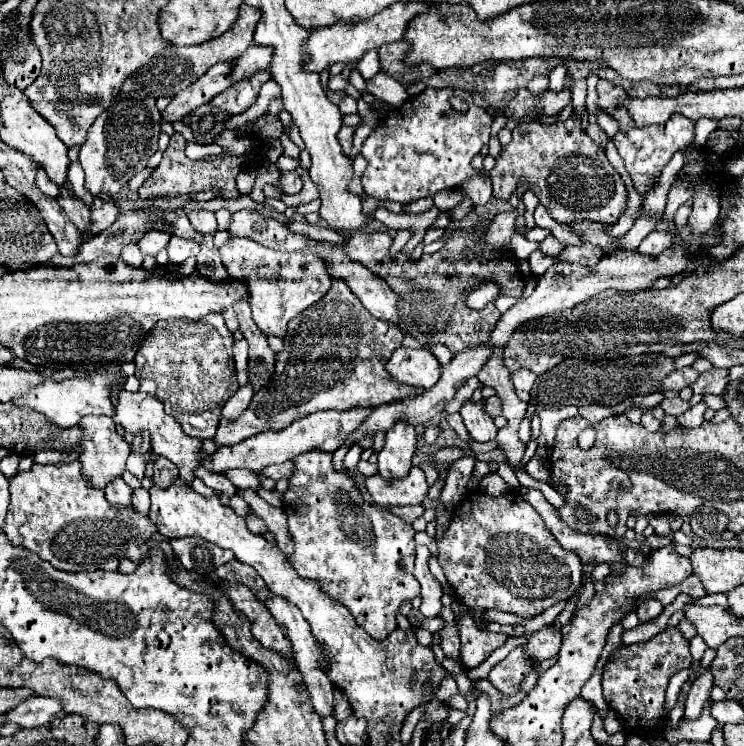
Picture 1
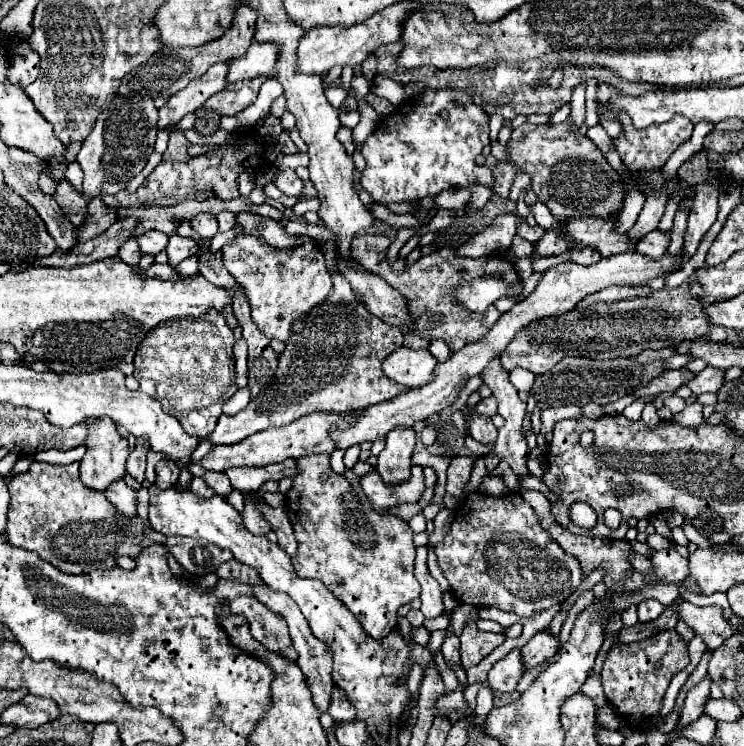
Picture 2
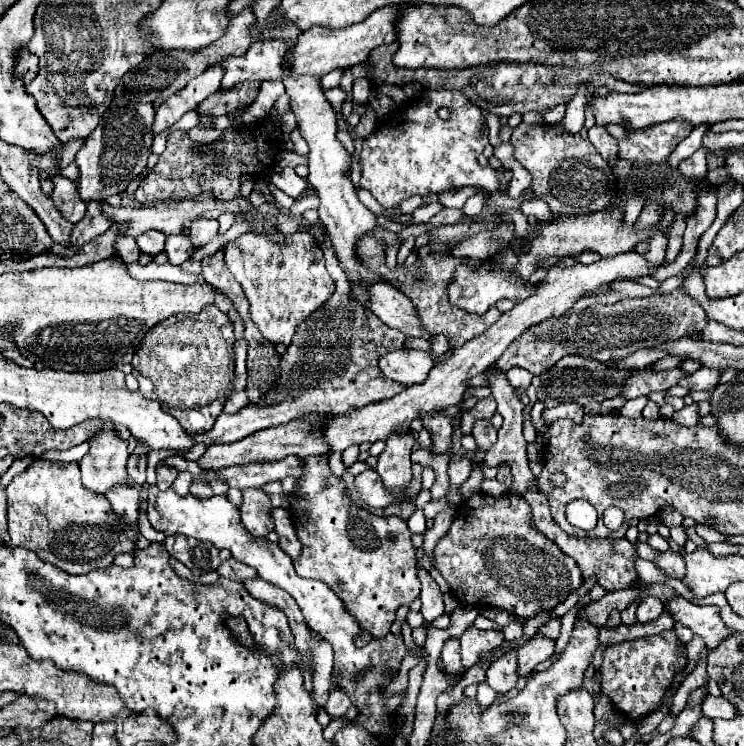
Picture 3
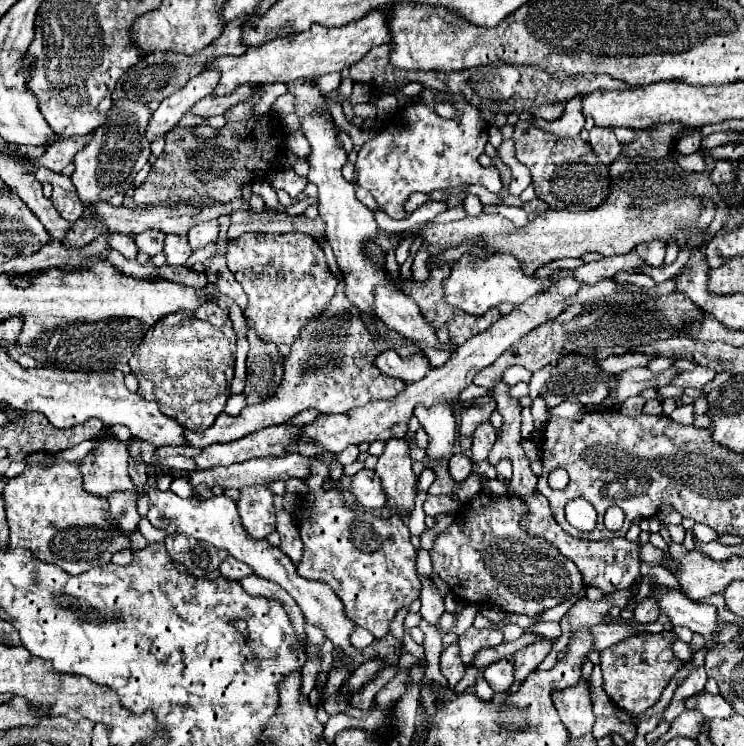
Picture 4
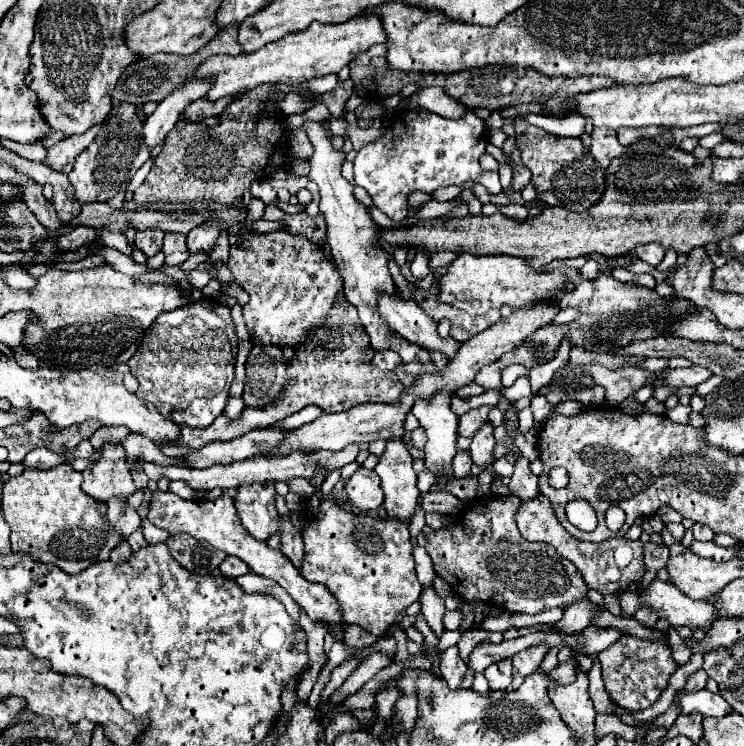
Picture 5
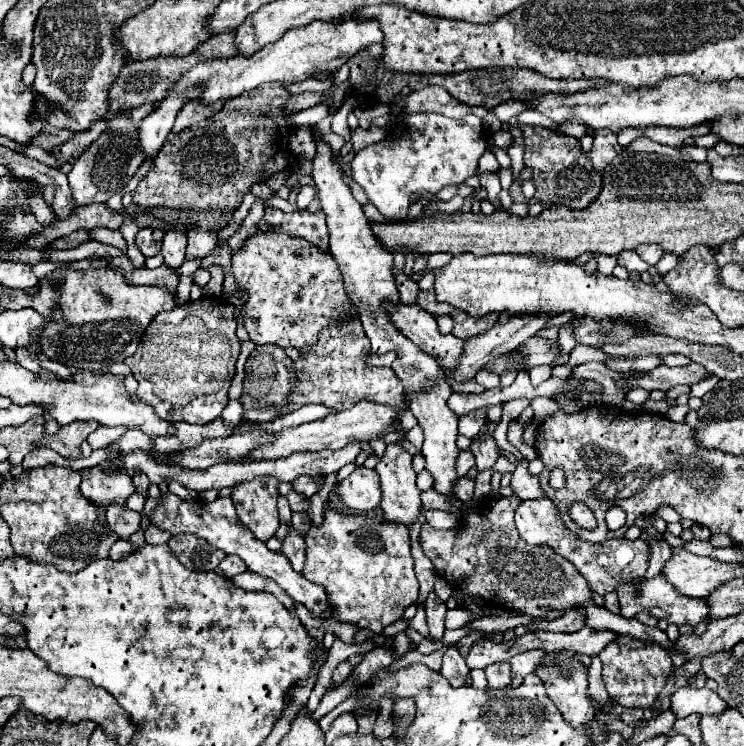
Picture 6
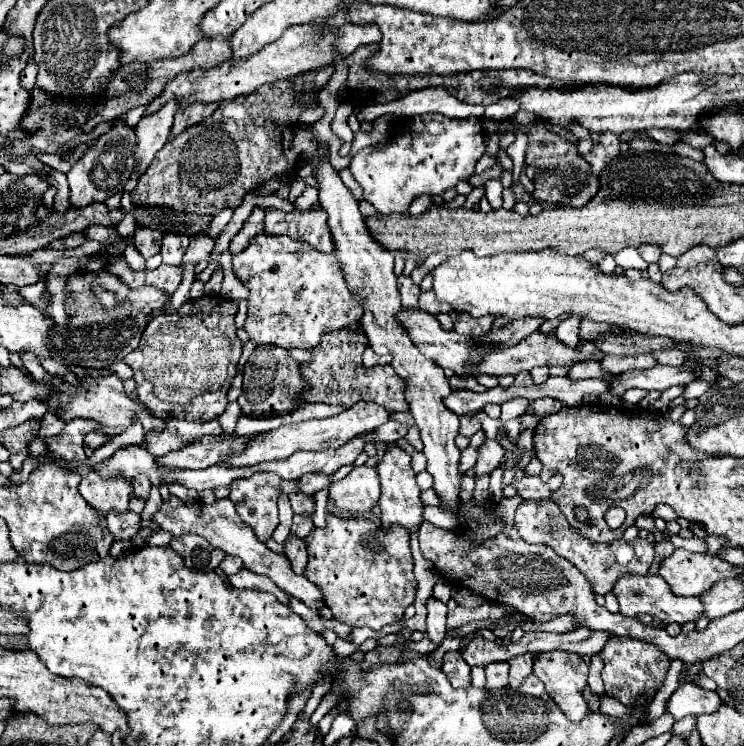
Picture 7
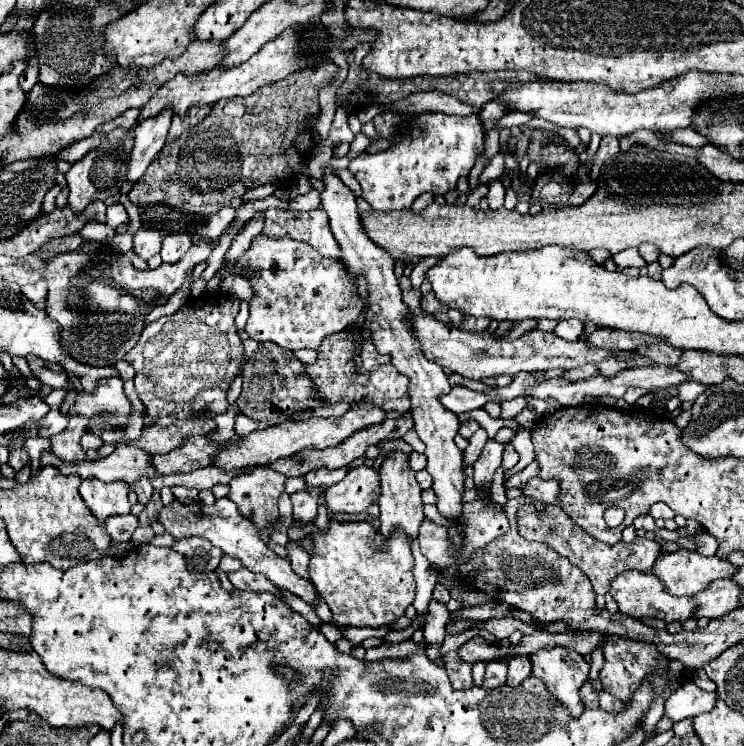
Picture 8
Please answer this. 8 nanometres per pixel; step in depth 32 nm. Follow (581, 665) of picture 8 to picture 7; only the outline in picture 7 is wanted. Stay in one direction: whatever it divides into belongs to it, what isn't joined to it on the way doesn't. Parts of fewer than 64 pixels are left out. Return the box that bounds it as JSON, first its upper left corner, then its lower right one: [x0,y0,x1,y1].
[534,650,588,720]

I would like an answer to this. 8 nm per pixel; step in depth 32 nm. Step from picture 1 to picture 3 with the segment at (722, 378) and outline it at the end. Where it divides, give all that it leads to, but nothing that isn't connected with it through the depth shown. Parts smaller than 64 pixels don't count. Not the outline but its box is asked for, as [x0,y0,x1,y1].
[680,366,720,390]

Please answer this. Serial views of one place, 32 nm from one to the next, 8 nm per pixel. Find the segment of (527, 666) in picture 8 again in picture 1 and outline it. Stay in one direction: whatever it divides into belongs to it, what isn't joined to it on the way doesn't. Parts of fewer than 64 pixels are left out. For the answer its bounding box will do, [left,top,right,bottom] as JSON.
[524,626,562,664]

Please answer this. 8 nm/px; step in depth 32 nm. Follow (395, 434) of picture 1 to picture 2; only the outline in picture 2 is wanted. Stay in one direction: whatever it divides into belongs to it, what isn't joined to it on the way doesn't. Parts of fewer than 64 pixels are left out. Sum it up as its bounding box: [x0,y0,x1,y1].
[376,428,416,486]

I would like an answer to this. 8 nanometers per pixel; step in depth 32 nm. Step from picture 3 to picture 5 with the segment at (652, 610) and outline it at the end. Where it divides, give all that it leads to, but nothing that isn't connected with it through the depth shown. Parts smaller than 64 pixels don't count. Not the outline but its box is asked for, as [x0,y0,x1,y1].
[634,608,658,626]

